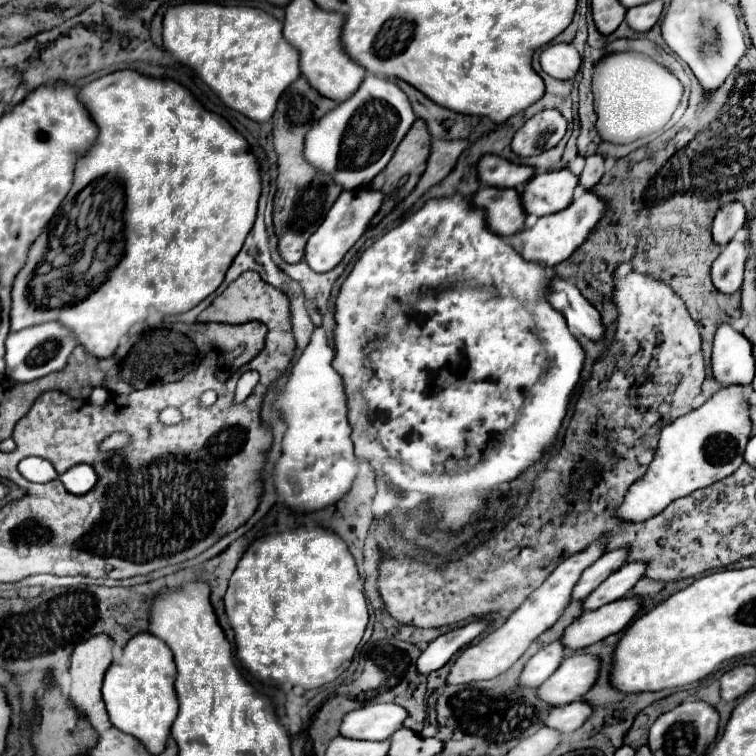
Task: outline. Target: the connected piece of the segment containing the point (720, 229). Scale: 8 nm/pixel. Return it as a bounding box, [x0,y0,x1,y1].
[712,201,746,245]

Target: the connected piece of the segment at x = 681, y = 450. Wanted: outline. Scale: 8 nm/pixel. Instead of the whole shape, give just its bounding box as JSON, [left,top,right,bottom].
[616,385,750,523]

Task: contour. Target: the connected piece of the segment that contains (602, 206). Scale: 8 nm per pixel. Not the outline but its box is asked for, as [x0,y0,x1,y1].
[512,191,608,267]

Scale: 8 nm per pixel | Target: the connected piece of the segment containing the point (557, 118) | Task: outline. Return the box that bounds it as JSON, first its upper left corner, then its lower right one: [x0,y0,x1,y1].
[512,111,566,157]

